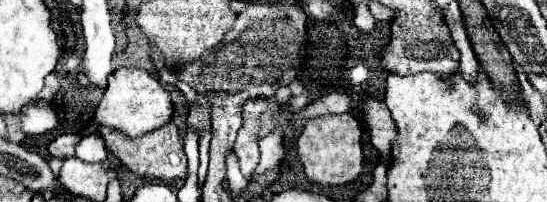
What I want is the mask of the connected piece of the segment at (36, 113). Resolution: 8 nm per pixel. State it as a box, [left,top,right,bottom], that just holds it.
[19,104,57,136]

